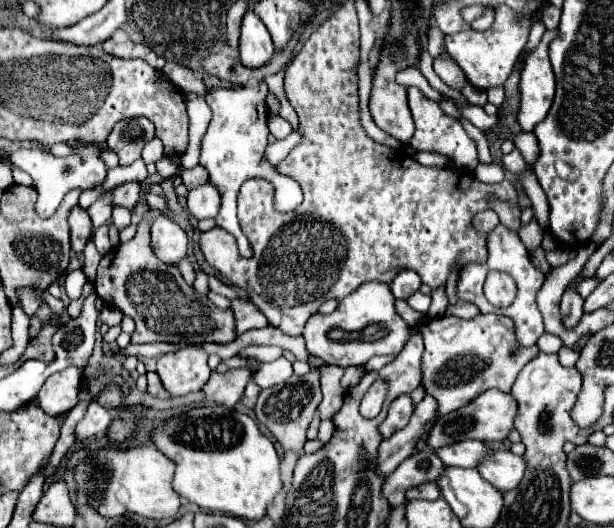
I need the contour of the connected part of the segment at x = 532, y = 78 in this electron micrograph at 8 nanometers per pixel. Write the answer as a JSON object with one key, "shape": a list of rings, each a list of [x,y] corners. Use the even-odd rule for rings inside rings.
{"shape":[[[559,28],[545,30],[539,46],[529,54],[521,70],[519,90],[521,90],[521,108],[517,114],[519,126],[523,132],[533,132],[537,122],[545,118],[555,94],[555,78],[549,62],[549,42],[555,40]]]}

